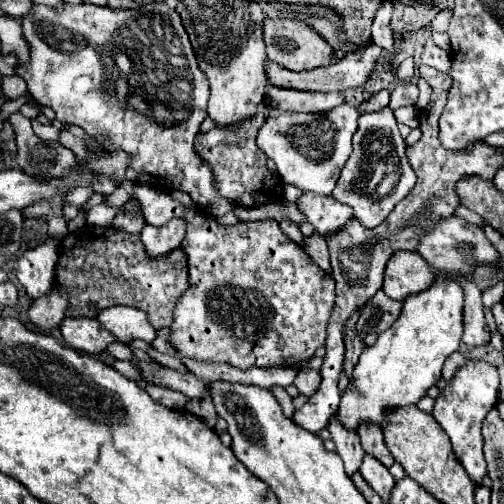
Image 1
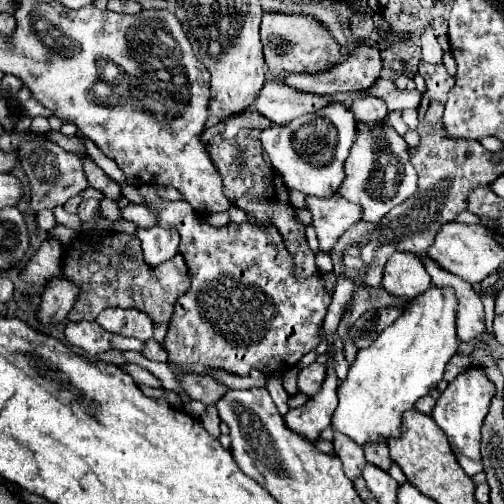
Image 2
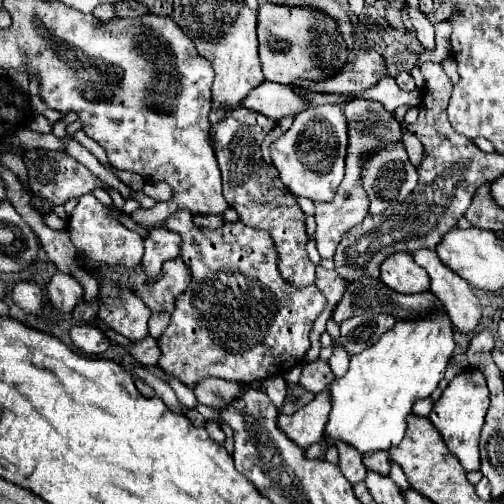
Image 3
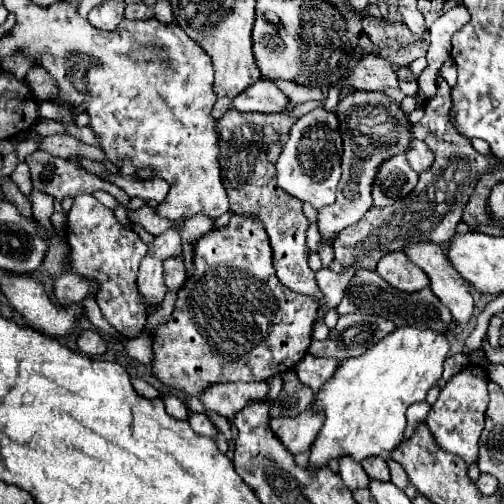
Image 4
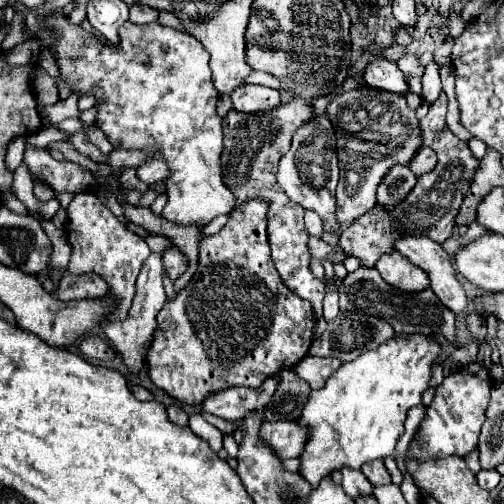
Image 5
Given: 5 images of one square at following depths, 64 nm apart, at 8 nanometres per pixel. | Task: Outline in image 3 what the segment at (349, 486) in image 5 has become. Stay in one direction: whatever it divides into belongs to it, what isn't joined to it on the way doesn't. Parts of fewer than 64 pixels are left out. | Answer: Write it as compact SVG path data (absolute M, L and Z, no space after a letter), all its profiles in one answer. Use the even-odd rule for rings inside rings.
M340 444L338 448L338 454L340 454L340 470L342 474L346 476L346 480L350 484L356 484L360 480L364 480L366 476L366 468L364 468L364 462L362 462L362 456L356 454L354 448L348 448L348 444Z

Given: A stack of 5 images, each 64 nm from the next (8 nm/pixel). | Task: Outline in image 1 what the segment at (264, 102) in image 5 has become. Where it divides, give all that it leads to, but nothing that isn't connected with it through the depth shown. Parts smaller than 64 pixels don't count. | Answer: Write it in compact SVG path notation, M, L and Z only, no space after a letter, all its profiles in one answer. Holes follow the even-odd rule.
M270 88L268 98L280 110L288 112L328 112L346 102L342 92L300 92Z

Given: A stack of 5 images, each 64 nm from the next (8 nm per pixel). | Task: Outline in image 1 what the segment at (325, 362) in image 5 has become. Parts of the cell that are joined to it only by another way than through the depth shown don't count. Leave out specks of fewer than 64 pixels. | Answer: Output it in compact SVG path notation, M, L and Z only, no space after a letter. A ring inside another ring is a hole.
M300 368L298 376L294 380L294 386L300 390L300 394L304 396L312 396L316 392L316 388L320 386L320 372L310 370L310 368Z

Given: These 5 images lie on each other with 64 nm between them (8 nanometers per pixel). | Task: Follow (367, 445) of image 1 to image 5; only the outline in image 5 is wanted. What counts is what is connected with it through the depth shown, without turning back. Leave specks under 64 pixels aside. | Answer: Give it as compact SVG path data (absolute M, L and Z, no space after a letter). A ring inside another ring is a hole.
M374 460L372 464L364 464L362 468L364 476L374 484L374 486L380 486L380 484L390 484L390 474L384 466L382 460Z

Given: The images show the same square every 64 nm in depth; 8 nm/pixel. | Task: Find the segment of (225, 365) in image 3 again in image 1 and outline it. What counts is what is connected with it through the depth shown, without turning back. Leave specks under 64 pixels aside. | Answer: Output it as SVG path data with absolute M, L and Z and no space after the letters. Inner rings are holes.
M136 184L134 186L134 196L140 202L140 208L146 216L146 222L160 226L166 224L172 216L184 218L188 220L188 230L186 236L182 240L182 250L188 256L188 268L190 268L190 288L188 292L184 292L184 296L180 296L176 308L174 308L174 322L170 326L172 334L170 334L170 342L172 346L182 354L182 356L190 356L190 358L198 358L198 360L208 360L208 362L228 362L232 366L238 366L242 370L250 368L250 366L262 366L262 368L272 368L272 366L296 366L308 358L314 356L314 352L326 344L326 334L328 334L328 320L332 316L332 308L336 302L336 284L330 276L330 272L322 270L318 264L314 264L314 260L292 240L288 240L284 236L284 232L280 232L280 224L276 220L258 220L258 222L240 222L236 226L222 226L216 222L216 218L212 216L204 216L198 210L192 208L184 208L180 206L176 200L172 200L172 196L166 190L158 190L146 184Z

